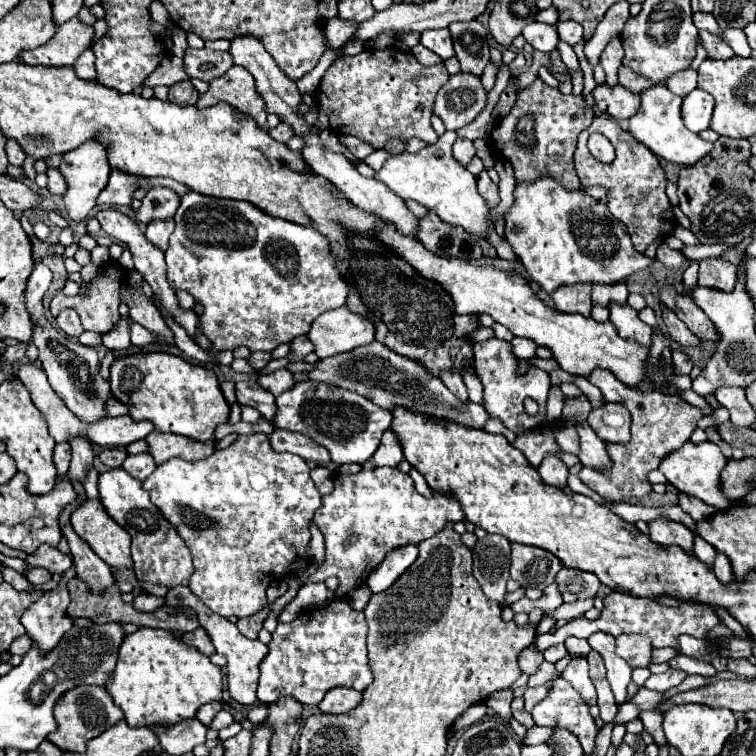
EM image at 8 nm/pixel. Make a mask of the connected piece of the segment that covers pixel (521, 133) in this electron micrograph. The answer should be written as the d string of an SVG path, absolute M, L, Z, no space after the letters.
M536 79L530 87L518 93L512 111L500 119L490 135L494 151L508 159L514 167L518 183L536 181L542 175L554 175L568 191L580 189L580 179L574 169L574 151L580 131L584 131L594 119L594 111L586 107L584 97L562 95L558 89L548 87L542 79Z

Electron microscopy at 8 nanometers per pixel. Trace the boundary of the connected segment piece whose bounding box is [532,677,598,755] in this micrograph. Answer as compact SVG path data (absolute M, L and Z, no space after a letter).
M562 677L552 681L548 695L532 709L532 717L536 725L558 725L572 731L578 737L584 755L594 751L598 733L594 717L590 715L586 701Z

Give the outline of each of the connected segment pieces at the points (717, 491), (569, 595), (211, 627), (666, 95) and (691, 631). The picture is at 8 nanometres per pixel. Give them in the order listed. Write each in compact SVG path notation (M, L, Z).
M692 441L684 443L682 449L670 453L662 463L660 463L660 471L666 475L668 483L672 487L676 487L680 493L686 493L686 495L692 495L692 497L698 497L702 499L706 505L714 507L714 509L726 509L732 505L730 499L726 499L726 495L722 493L722 485L720 485L720 471L722 467L726 467L728 459L722 455L720 447L710 443L710 441L704 441L700 445L694 445Z
M566 567L558 571L556 583L564 603L596 597L596 591L600 587L600 581L594 573L586 573L580 569L566 569Z
M178 585L178 587L170 589L168 595L166 595L166 605L172 605L172 607L178 607L178 605L192 607L198 613L198 621L208 631L208 635L210 635L210 639L212 639L212 643L216 647L216 653L220 653L220 655L224 655L228 659L226 669L228 669L228 691L230 691L230 697L234 701L242 703L242 705L254 705L256 703L256 683L258 683L258 675L260 675L258 667L260 667L262 659L266 657L268 647L262 641L258 641L258 639L252 641L252 639L240 635L240 631L236 629L234 623L230 623L222 615L212 613L188 587Z
M664 85L658 87L650 87L648 91L644 91L642 95L642 105L638 109L638 113L634 117L630 117L630 133L636 137L636 141L644 143L656 157L670 161L670 163L678 163L678 165L694 165L698 163L698 159L706 157L712 151L712 143L704 141L700 135L692 133L686 129L682 117L680 117L680 105L682 105L682 97L670 93Z
M612 591L610 595L604 597L604 609L602 609L598 619L590 621L586 617L578 617L578 619L570 621L568 625L558 627L554 633L538 635L538 649L546 651L552 645L564 643L568 637L588 639L592 633L604 631L604 633L610 633L614 637L618 637L622 633L646 635L652 639L654 647L672 647L680 653L680 643L678 643L680 635L692 635L696 639L704 639L708 635L708 631L720 623L722 623L722 619L714 613L714 609L710 609L708 605L702 605L702 603L682 603L678 607L664 607L658 601L650 601L650 599L626 595L620 591Z

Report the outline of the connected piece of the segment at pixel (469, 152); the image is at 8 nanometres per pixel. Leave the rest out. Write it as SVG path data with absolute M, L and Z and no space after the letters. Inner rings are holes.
M456 139L454 143L454 157L462 163L462 165L468 165L474 157L474 145L470 139Z

